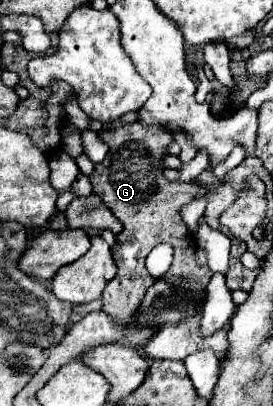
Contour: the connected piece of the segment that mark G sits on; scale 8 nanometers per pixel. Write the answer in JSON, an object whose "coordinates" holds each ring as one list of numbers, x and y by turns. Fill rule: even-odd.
{"coordinates":[[135,121,115,131,101,131,99,137,109,145,109,153,99,163,101,175,91,175,89,179,93,191,123,223,123,231,117,235,115,247,111,247,119,271,115,279,109,281,103,289,103,311,125,331,125,337,133,347,141,347,157,331,149,325,135,325,137,307,141,305,145,291,155,283,155,279,145,269,145,257,157,243,169,243,175,249,173,263,163,275,163,281,187,285,193,287,193,293,203,293,209,279,213,277,211,269,197,265,195,237,189,237,189,229,179,217,181,205,193,201,197,187,171,183,163,177,163,157,167,155,165,147,173,141,173,135,163,127,143,127,139,121]]}

